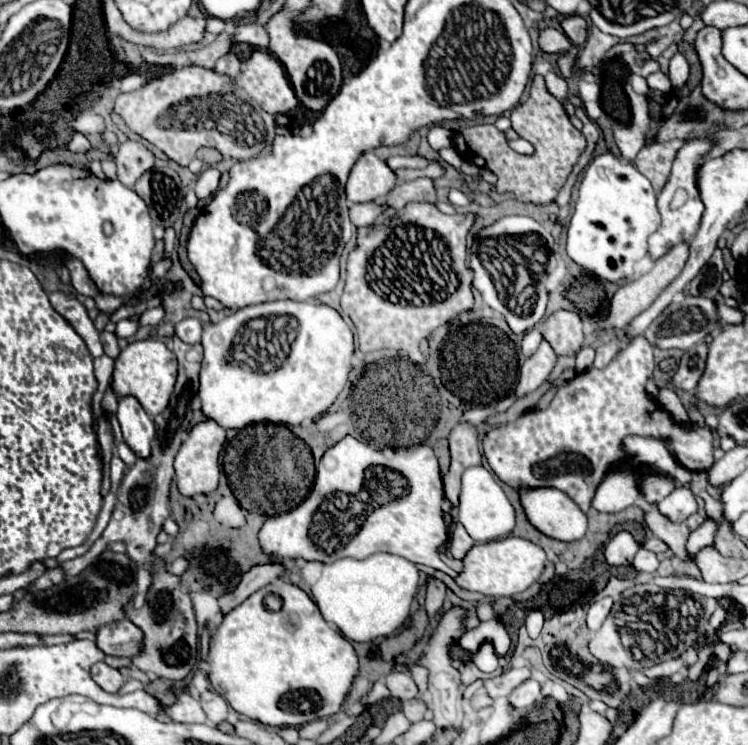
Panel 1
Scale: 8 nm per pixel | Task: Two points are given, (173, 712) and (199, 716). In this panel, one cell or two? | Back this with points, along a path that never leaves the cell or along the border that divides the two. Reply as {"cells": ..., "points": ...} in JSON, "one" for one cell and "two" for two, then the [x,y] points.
{"cells":"one","points":[[186,718]]}

